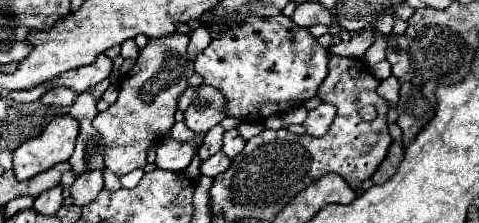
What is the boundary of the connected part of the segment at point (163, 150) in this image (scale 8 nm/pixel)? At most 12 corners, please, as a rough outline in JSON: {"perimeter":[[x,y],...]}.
{"perimeter":[[164,139],[156,167],[182,171],[198,151],[196,141]]}

